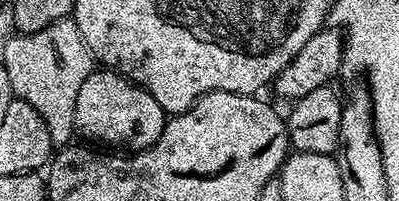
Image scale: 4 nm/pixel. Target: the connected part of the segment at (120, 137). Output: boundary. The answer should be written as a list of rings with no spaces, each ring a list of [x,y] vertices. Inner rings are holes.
[[[96,69],[82,83],[75,103],[75,130],[112,147],[139,151],[152,146],[164,130],[168,115],[149,92],[112,70]]]

